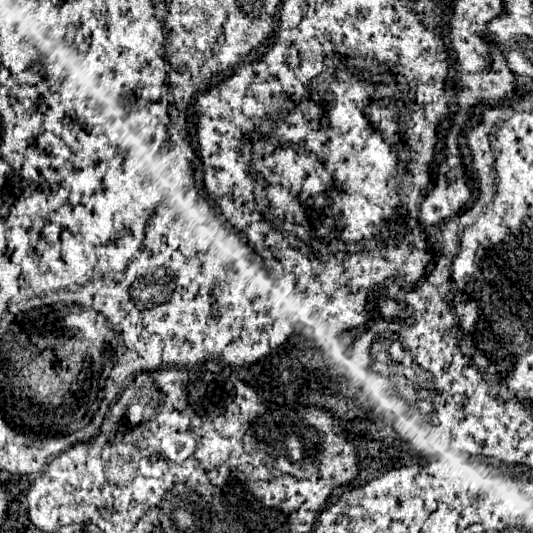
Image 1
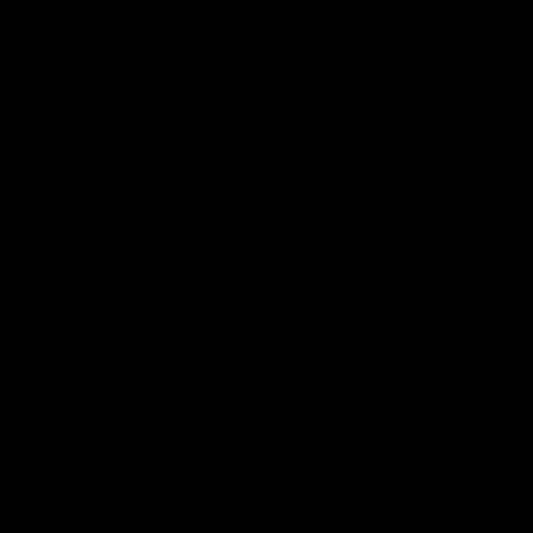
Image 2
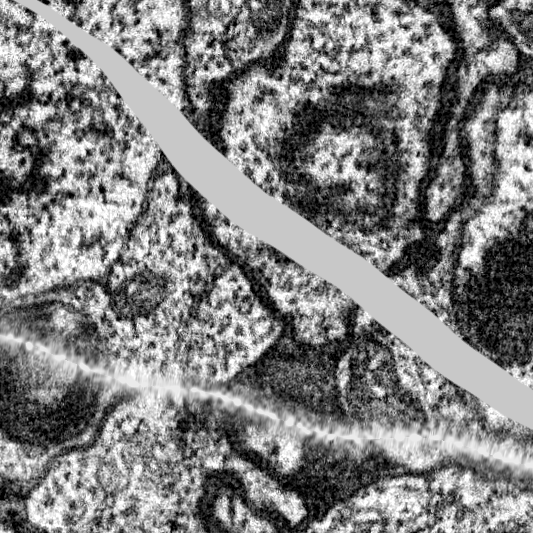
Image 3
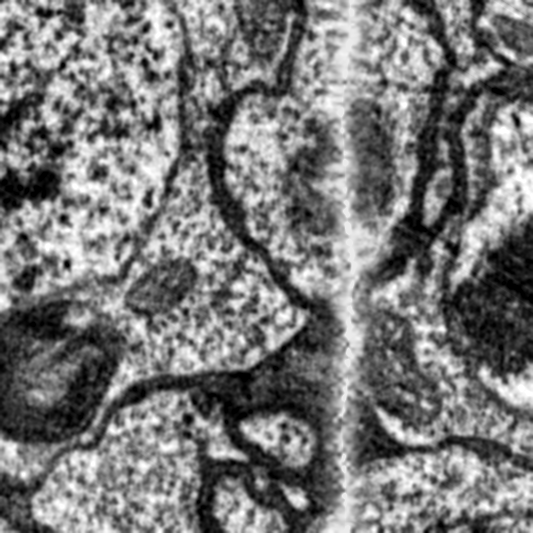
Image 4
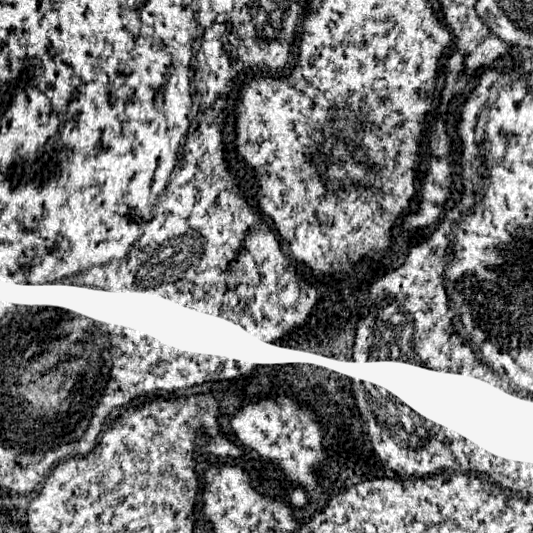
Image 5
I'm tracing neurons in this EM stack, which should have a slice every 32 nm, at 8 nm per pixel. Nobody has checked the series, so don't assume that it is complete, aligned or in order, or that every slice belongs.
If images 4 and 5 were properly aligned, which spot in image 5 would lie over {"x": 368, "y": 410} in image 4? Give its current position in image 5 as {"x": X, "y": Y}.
{"x": 366, "y": 429}

